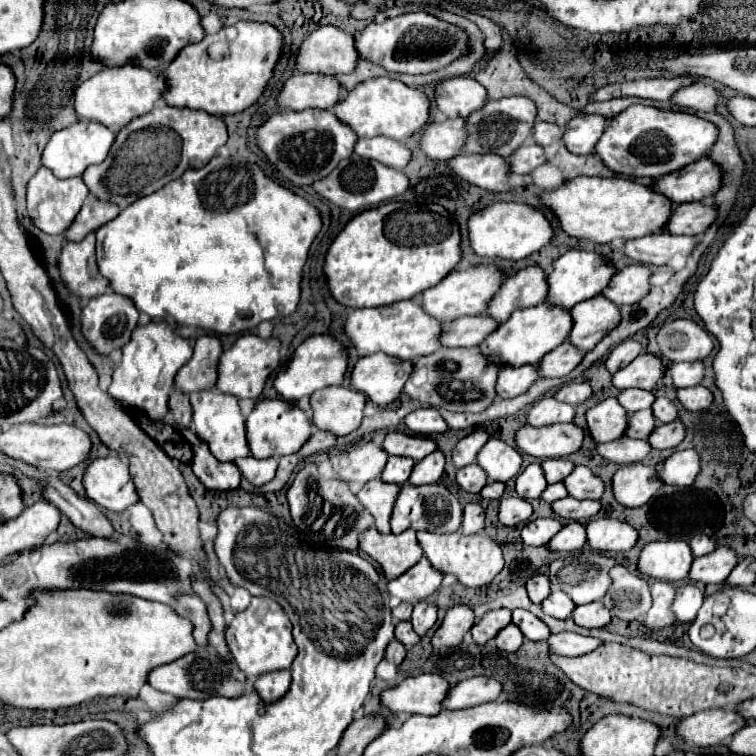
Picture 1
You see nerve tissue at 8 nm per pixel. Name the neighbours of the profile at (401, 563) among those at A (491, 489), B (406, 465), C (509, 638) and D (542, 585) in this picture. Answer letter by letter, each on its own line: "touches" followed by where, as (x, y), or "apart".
A: apart
B: apart
C: apart
D: apart

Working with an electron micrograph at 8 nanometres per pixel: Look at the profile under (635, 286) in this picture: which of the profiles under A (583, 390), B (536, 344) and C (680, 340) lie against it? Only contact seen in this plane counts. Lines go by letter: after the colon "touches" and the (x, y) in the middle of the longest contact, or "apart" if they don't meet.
A: apart
B: apart
C: apart

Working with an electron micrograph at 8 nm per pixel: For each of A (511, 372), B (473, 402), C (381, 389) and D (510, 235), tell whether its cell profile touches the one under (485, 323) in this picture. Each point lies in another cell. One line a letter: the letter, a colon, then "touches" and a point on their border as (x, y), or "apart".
A: apart
B: touches (459, 346)
C: apart
D: apart

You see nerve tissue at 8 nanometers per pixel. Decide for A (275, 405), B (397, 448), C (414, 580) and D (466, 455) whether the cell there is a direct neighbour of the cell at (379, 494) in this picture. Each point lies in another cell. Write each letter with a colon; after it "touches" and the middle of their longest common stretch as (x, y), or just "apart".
A: apart
B: apart
C: apart
D: apart

